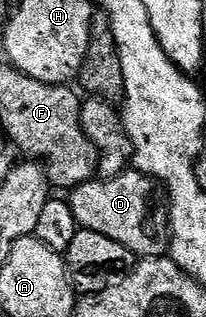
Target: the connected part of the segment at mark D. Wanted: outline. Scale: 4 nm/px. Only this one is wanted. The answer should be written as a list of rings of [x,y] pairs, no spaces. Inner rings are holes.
[[[127,170],[111,180],[95,178],[79,184],[69,193],[68,203],[75,215],[79,229],[95,232],[104,238],[112,238],[112,242],[120,242],[128,251],[138,258],[153,258],[163,255],[164,241],[170,230],[170,213],[168,211],[168,196],[157,180],[146,176],[137,170]]]

